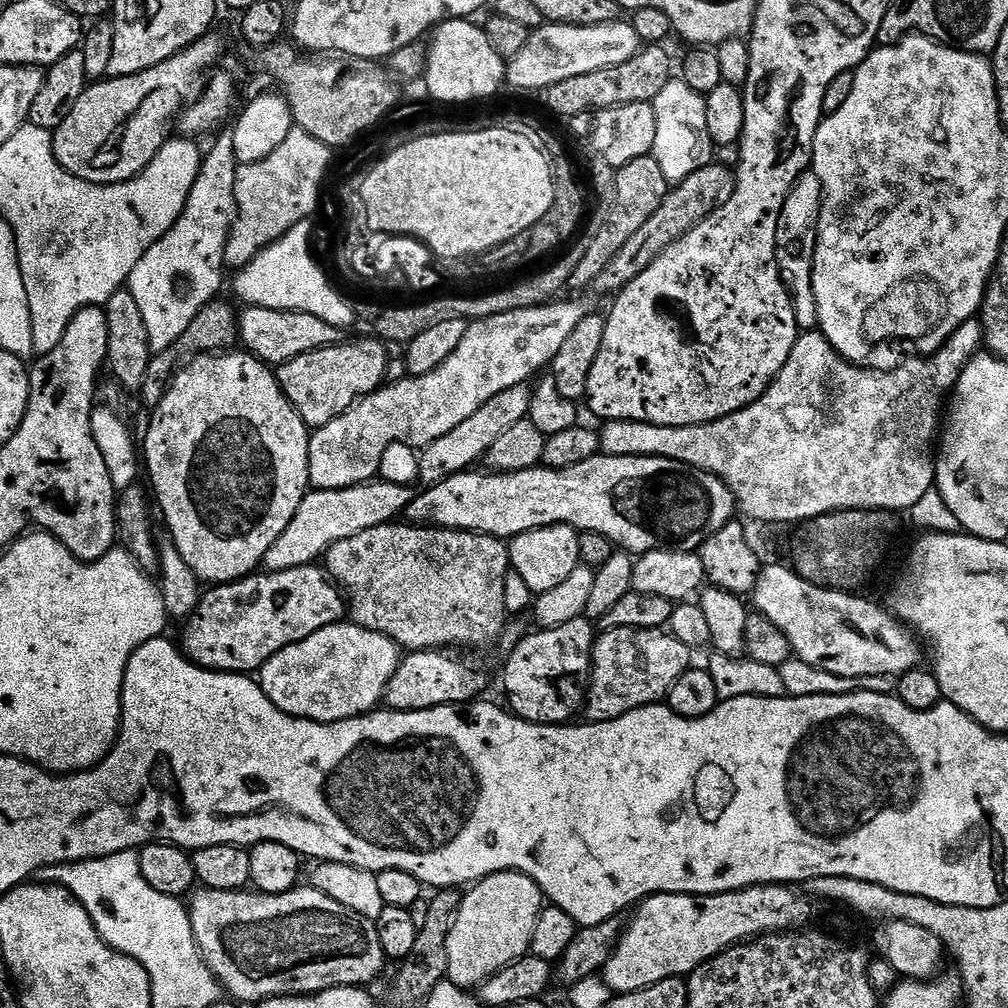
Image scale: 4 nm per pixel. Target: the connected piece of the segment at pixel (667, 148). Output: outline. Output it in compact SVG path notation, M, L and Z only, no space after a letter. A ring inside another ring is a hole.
M673 78L655 96L651 105L655 110L656 133L650 154L658 166L662 166L662 174L666 174L669 185L675 186L694 174L694 170L702 170L702 166L713 163L714 145L708 137L706 126L708 101L701 93L696 92L682 78Z

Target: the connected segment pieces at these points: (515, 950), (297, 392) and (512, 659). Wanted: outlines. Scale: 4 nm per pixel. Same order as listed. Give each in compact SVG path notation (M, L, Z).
M495 872L492 876L475 881L463 893L452 929L448 931L447 979L468 990L471 984L479 985L507 964L523 957L520 955L529 951L536 919L545 904L546 897L540 887L521 872Z
M372 334L361 340L347 340L332 344L329 348L315 348L313 352L279 365L282 390L305 424L313 429L321 428L326 422L338 418L357 400L375 392L385 383L384 375L390 359L389 345Z
M587 618L579 620L571 620L570 622L562 622L562 626L554 626L553 628L540 628L536 632L529 631L523 640L514 645L512 652L508 656L508 661L504 664L504 688L509 692L507 707L511 709L515 715L522 720L529 720L531 724L562 724L573 719L575 712L579 713L582 708L582 701L586 696L586 681L592 670L592 646L598 639L598 632L594 626L593 621Z

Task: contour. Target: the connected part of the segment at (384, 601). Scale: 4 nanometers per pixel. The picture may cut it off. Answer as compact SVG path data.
M389 522L382 526L367 528L350 538L342 538L340 542L334 542L332 546L327 548L326 561L328 560L328 564L326 563L326 571L341 589L347 590L346 596L350 601L351 623L386 634L404 650L439 650L449 646L464 646L460 644L484 644L494 636L499 637L506 627L502 586L506 574L510 571L508 544L501 537L486 536L482 532L462 532L459 528L409 526L407 523L404 523L405 525L400 523Z

